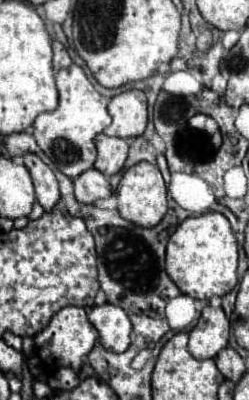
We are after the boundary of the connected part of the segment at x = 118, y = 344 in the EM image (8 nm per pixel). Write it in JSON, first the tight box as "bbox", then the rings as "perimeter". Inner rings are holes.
{"bbox":[88,303,132,353],"perimeter":[[[104,303],[100,307],[92,307],[88,313],[90,323],[96,327],[100,335],[100,345],[114,353],[124,353],[130,345],[132,323],[122,307]]]}

